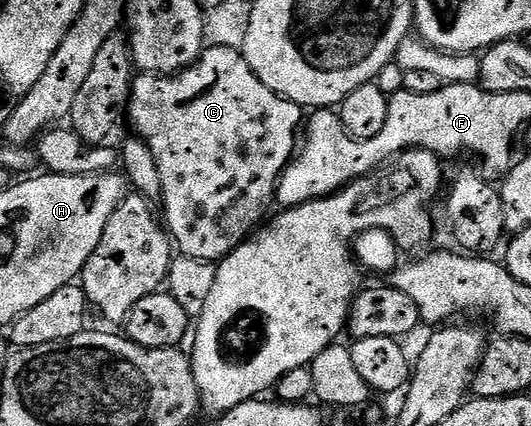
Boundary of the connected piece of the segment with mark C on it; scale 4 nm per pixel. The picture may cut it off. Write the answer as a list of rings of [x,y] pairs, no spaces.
[[[213,46],[204,48],[198,61],[171,76],[140,72],[132,80],[125,117],[135,128],[134,136],[140,137],[157,159],[163,188],[161,204],[167,212],[165,225],[174,248],[182,256],[218,263],[242,245],[272,212],[279,177],[297,152],[305,109],[265,87],[240,50]]]

